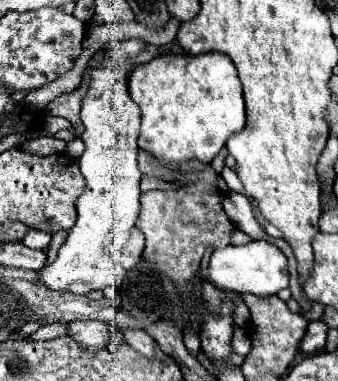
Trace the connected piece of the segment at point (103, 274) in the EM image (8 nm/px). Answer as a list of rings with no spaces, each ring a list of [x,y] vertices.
[[[128,39],[128,41],[112,41],[110,43],[110,57],[108,61],[98,63],[92,71],[90,71],[90,89],[82,101],[82,123],[84,123],[84,133],[82,133],[82,141],[86,143],[86,151],[82,153],[82,157],[78,159],[80,171],[86,177],[86,187],[84,193],[78,197],[76,201],[76,209],[78,209],[78,221],[76,225],[68,231],[68,237],[64,241],[64,245],[58,251],[58,257],[54,259],[54,263],[44,265],[38,275],[40,275],[40,283],[52,291],[68,291],[68,293],[76,293],[76,295],[86,295],[88,291],[94,289],[106,289],[106,287],[120,287],[124,277],[126,277],[126,269],[120,265],[120,255],[122,255],[122,247],[130,235],[130,229],[136,223],[138,211],[140,211],[140,169],[138,169],[138,131],[140,131],[140,109],[136,103],[132,103],[130,95],[128,95],[128,87],[126,87],[126,79],[128,79],[128,71],[130,71],[130,61],[144,49],[146,45],[142,41],[136,39]]]

